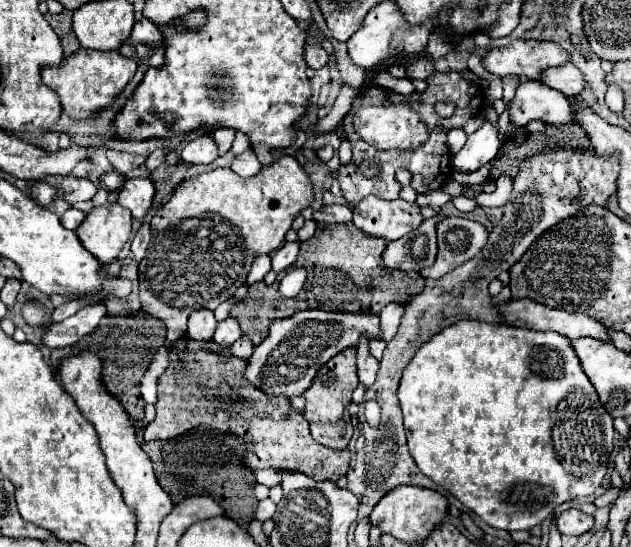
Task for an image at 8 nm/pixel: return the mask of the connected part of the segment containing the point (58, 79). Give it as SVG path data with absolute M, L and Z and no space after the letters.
M82 49L80 53L72 55L72 59L64 59L60 67L46 67L42 71L42 81L48 85L62 103L62 113L70 121L90 121L100 115L102 109L112 105L116 97L124 91L128 81L136 73L136 63L132 59L124 59L118 51L94 51Z

